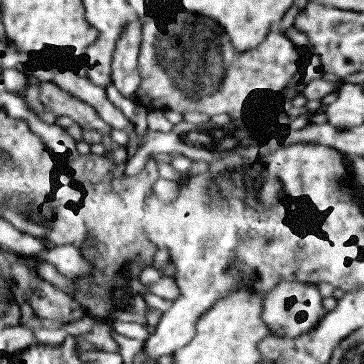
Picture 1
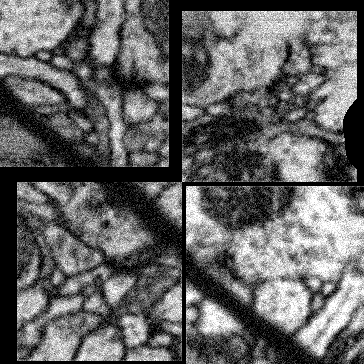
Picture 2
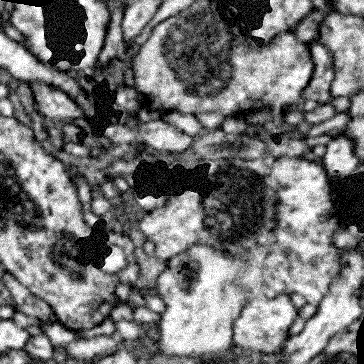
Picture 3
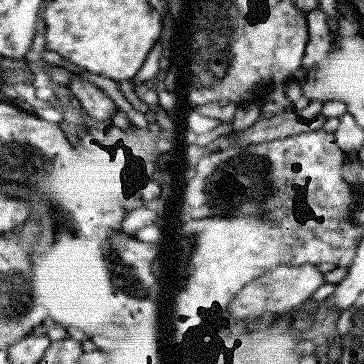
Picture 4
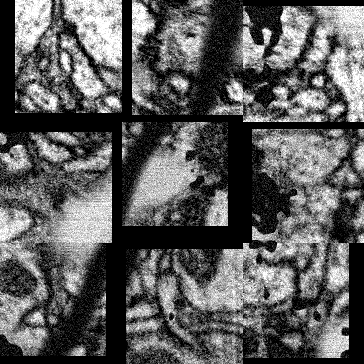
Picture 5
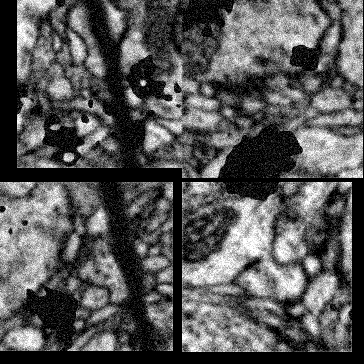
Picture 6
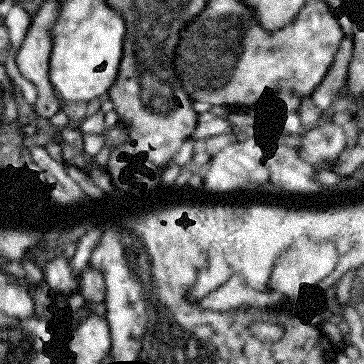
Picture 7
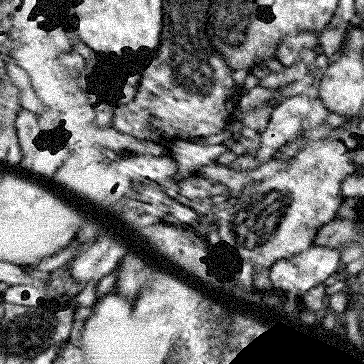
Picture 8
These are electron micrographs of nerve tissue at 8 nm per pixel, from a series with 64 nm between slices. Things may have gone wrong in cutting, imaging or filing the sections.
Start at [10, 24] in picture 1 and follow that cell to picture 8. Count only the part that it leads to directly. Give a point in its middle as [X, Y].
[124, 20]

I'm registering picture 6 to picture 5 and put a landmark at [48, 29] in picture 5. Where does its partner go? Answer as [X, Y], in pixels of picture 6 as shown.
[60, 11]

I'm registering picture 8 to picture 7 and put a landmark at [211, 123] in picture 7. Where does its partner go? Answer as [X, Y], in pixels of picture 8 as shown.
[248, 98]

